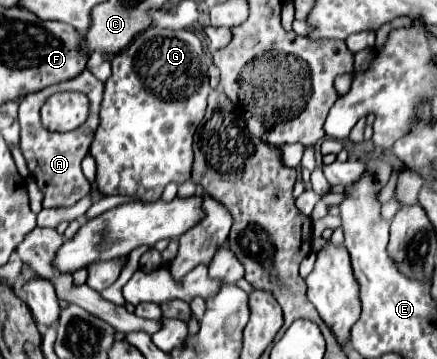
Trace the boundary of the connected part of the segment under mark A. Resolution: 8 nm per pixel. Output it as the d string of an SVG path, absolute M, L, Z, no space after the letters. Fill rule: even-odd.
M83 71L75 79L63 81L59 85L51 85L47 89L37 91L37 93L29 93L27 97L23 97L19 101L19 125L21 125L19 145L21 145L23 157L27 161L27 169L31 171L31 179L37 183L37 187L45 195L43 209L71 207L91 191L91 183L87 181L87 177L81 171L81 161L89 153L89 145L91 145L93 135L97 131L97 125L99 125L97 113L99 113L101 99L103 99L103 81L99 81L91 71ZM57 91L83 91L91 99L91 117L81 127L77 127L69 133L55 133L55 131L49 131L41 125L39 109L43 107L45 99Z

